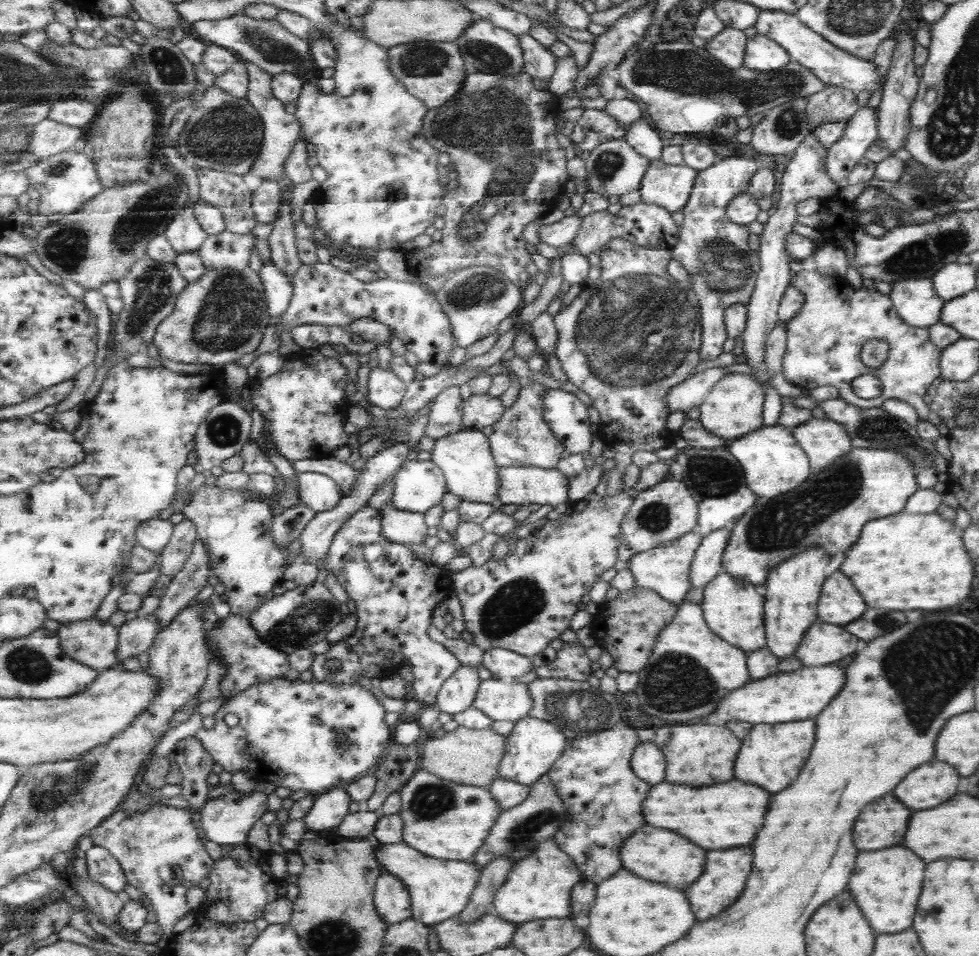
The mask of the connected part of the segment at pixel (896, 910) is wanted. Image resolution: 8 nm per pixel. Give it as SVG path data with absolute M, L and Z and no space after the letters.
M891 846L875 852L859 852L855 856L855 868L849 876L847 890L863 918L875 932L893 934L911 926L915 902L921 892L923 868L925 864L903 846Z

